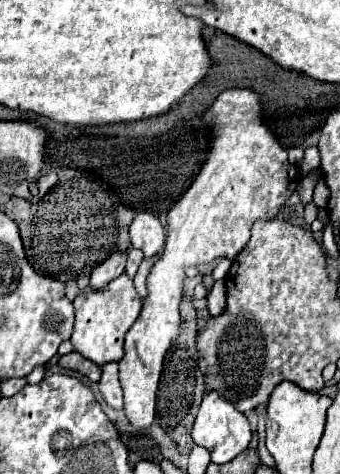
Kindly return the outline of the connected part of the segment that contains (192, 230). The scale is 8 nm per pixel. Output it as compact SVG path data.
M224 91L206 113L206 121L214 127L206 163L192 187L168 213L170 231L166 251L150 271L150 295L144 301L138 321L126 335L126 355L120 361L124 415L138 431L148 429L154 421L162 363L180 331L178 305L184 285L184 269L218 257L234 259L250 239L252 223L256 219L274 219L300 181L298 169L288 163L288 151L262 121L262 107L254 91Z

